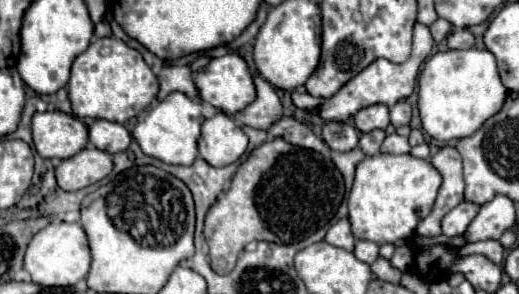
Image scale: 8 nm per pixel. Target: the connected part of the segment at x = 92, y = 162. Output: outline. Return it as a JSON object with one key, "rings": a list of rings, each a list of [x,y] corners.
{"rings":[[[91,146],[67,160],[61,160],[55,168],[55,178],[61,190],[75,192],[103,180],[111,172],[111,168],[113,156]]]}

